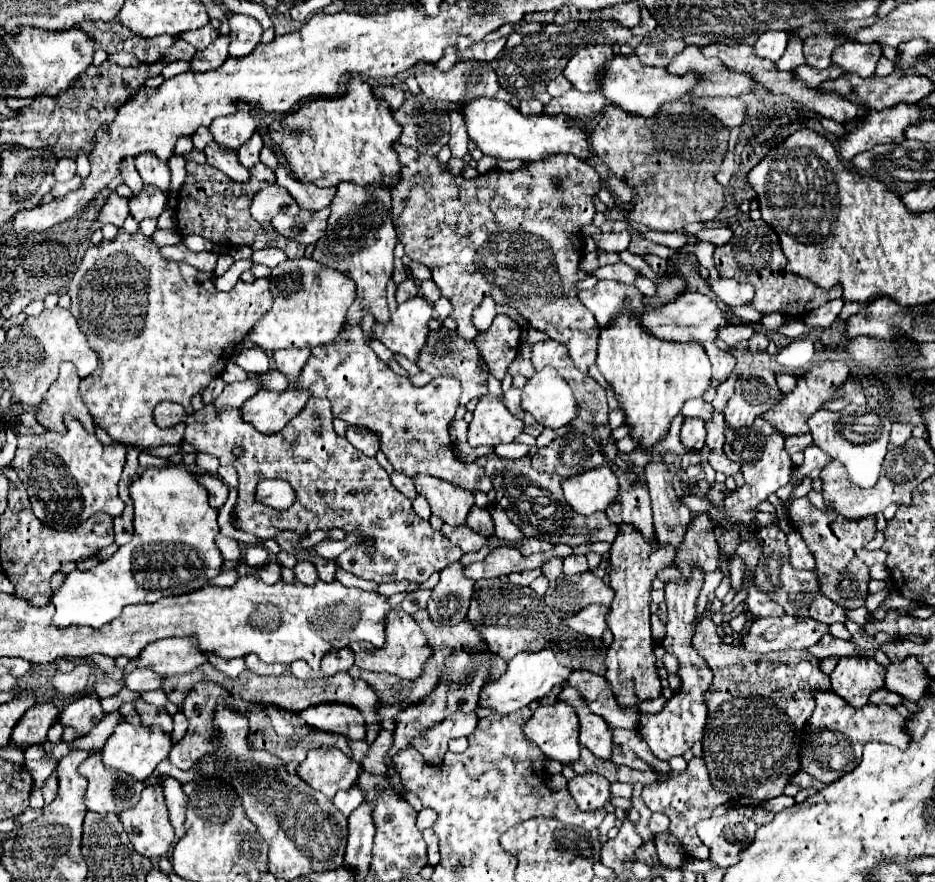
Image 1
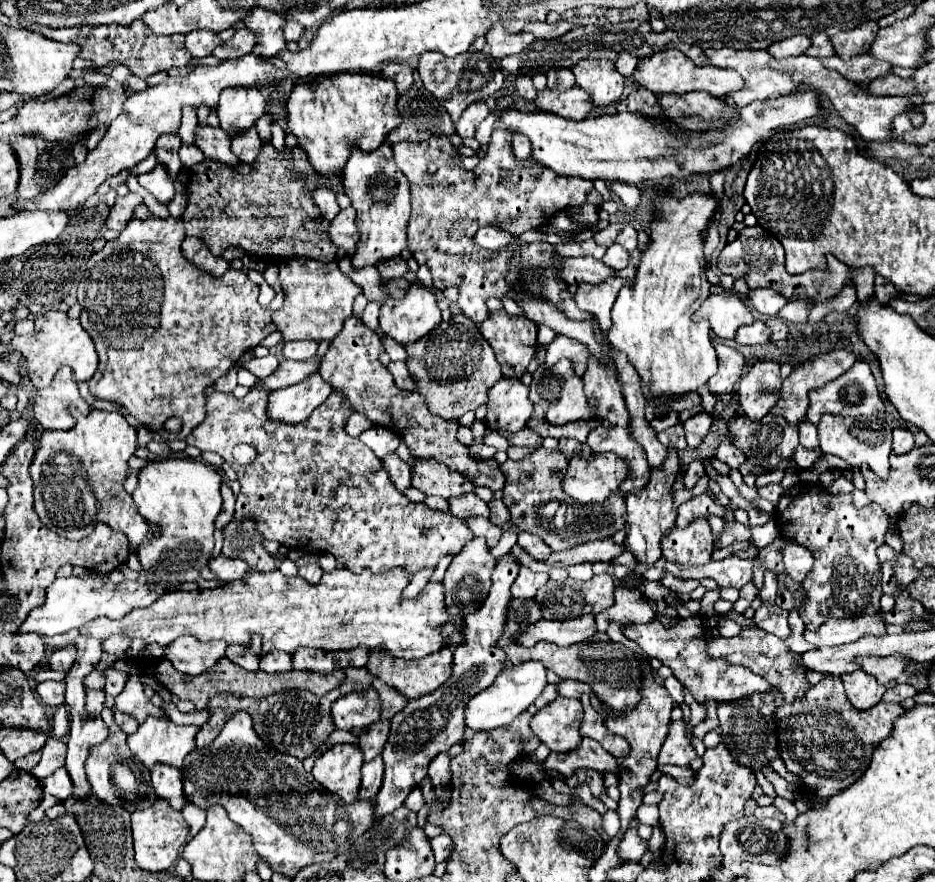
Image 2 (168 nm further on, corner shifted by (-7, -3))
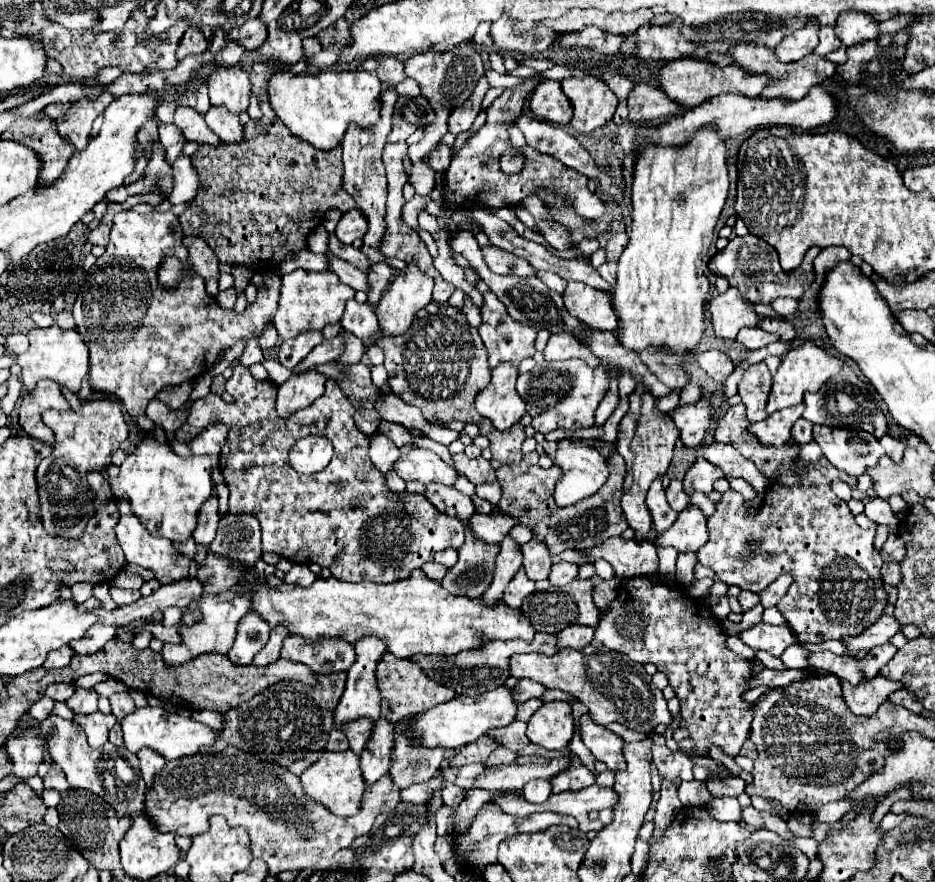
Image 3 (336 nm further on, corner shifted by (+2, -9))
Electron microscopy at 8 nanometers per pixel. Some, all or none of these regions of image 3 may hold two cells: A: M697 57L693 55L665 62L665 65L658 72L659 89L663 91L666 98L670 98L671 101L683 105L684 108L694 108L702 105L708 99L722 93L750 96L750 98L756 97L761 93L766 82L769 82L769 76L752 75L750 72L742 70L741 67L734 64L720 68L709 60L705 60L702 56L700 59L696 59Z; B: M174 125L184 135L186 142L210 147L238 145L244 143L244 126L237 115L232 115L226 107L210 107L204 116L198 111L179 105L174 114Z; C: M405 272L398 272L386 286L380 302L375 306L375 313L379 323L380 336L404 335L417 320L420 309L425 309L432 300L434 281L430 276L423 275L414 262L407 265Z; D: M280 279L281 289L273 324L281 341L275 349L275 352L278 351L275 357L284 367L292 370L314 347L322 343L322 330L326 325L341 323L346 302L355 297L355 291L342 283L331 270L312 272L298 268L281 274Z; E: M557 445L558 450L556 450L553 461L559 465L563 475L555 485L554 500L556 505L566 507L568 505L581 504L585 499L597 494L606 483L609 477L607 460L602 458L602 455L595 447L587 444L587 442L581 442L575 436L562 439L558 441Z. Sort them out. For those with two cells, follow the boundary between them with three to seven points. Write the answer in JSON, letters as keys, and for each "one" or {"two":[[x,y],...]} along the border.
{"A":"one","B":{"two":[[203,116],[206,125],[222,144]]},"C":"one","D":{"two":[[321,332],[319,330],[304,330],[294,338],[281,340]]},"E":"one"}

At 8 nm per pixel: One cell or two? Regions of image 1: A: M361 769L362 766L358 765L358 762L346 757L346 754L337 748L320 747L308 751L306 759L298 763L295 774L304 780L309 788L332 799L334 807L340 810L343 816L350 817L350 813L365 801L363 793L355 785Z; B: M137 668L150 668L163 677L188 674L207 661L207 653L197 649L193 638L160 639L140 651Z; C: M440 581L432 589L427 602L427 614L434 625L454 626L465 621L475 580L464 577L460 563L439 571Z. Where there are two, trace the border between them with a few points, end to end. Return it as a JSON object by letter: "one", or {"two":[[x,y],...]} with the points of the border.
{"A":{"two":[[355,785],[345,790],[339,790],[330,798]]},"B":"one","C":"one"}

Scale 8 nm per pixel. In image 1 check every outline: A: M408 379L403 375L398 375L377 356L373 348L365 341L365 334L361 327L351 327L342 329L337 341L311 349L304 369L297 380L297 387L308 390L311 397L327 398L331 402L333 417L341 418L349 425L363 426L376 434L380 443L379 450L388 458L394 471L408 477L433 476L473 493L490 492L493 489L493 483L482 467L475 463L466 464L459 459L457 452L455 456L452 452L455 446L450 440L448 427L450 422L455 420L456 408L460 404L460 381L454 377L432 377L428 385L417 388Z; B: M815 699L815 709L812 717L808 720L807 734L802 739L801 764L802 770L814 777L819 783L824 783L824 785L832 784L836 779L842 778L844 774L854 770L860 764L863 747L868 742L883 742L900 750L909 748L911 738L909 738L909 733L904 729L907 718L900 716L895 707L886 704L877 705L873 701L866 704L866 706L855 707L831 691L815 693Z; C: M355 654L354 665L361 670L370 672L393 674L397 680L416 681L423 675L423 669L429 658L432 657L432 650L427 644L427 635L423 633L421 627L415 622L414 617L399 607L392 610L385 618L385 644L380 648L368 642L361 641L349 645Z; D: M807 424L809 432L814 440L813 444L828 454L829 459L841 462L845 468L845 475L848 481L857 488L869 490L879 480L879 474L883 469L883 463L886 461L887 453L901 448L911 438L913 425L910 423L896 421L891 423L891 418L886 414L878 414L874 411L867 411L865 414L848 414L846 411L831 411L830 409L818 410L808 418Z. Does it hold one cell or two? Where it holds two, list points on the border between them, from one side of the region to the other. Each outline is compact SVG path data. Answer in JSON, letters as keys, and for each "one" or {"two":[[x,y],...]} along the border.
{"A":"one","B":"one","C":"one","D":{"two":[[891,423],[887,441],[887,448],[889,450]]}}

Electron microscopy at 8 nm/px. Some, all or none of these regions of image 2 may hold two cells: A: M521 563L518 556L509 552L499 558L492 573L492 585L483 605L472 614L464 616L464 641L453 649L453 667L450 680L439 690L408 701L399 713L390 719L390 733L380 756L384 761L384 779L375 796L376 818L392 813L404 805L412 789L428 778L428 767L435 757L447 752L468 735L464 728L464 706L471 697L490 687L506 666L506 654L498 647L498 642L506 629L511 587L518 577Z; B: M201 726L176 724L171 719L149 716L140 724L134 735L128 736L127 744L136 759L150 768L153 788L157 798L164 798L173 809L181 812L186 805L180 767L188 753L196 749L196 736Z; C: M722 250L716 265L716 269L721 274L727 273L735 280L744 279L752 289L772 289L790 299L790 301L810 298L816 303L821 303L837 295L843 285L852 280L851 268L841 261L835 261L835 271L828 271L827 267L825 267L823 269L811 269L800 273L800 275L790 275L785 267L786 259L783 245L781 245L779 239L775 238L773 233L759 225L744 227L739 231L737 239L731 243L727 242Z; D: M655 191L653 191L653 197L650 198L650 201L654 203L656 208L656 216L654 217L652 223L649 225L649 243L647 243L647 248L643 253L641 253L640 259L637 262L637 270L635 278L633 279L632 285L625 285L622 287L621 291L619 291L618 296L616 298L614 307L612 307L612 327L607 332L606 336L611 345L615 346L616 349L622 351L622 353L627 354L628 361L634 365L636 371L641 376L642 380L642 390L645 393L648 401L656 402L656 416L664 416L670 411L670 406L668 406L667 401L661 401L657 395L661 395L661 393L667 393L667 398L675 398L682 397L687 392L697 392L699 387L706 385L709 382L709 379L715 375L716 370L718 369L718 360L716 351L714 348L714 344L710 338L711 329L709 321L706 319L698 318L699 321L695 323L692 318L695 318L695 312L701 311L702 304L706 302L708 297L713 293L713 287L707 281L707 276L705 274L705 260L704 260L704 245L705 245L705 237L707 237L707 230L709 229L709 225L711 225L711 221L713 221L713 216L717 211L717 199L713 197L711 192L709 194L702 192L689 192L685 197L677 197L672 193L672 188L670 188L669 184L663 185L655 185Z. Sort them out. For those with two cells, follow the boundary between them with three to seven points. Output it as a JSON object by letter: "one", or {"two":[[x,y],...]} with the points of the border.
{"A":"one","B":{"two":[[149,767],[156,761],[164,761],[179,768]]},"C":"one","D":"one"}

